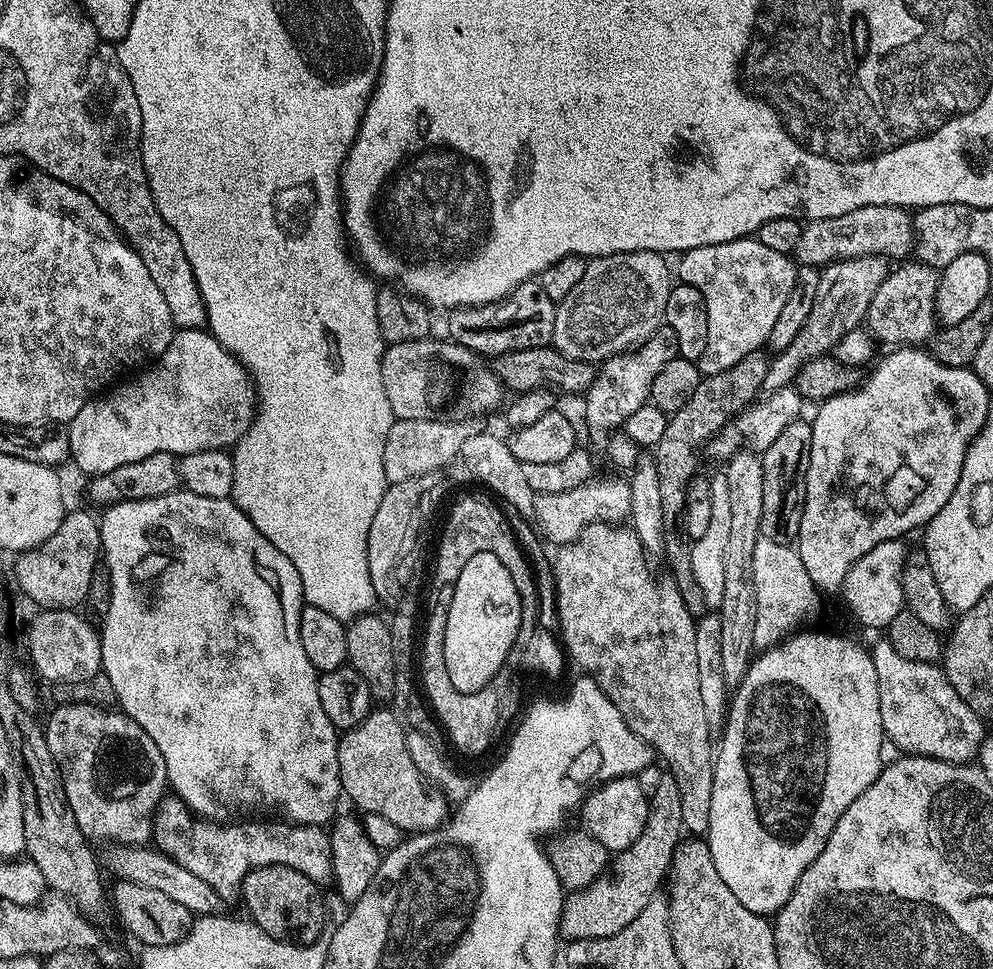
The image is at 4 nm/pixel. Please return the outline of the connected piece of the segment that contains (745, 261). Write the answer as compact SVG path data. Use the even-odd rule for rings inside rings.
M745 238L695 248L683 253L679 260L679 283L697 288L706 302L708 333L706 354L698 362L701 373L722 374L722 370L730 370L730 366L746 358L746 354L761 351L786 298L790 298L790 290L794 290L797 265L793 257L762 246L758 239Z

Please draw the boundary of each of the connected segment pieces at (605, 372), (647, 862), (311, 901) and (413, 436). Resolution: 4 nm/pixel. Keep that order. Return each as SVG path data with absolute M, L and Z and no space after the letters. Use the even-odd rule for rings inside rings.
M660 327L646 342L639 344L630 352L611 356L599 365L596 377L588 391L583 393L584 420L589 424L588 436L594 443L603 445L613 435L614 430L623 429L626 418L634 414L643 404L649 403L654 386L654 378L674 358L680 355L678 338L674 330ZM616 428L616 429L612 429Z
M665 774L658 790L650 797L648 821L634 846L615 853L610 867L590 886L573 891L564 902L564 919L560 921L560 935L565 941L606 938L626 930L651 900L657 899L672 867L672 855L684 832L682 818L682 790L671 774Z
M271 864L270 866L262 866L255 868L248 877L244 879L242 889L242 901L248 907L247 915L253 924L261 933L264 932L265 937L271 938L276 942L285 944L314 944L317 940L325 935L324 933L324 900L320 897L317 881L306 878L306 874L302 874L298 870L294 870L290 866L282 866L281 864Z
M452 418L396 420L389 427L384 447L384 469L388 483L406 482L406 478L418 478L422 474L444 470L451 460L455 461L459 457L460 448L470 434L470 428L464 424L467 423L457 422Z

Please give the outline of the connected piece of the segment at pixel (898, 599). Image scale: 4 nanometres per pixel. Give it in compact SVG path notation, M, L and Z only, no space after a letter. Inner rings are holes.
M903 539L878 542L870 554L862 554L862 558L856 560L844 579L844 600L848 603L849 610L856 615L857 622L868 628L887 629L888 624L894 622L900 612L905 611L902 574L910 552L904 549L904 543Z

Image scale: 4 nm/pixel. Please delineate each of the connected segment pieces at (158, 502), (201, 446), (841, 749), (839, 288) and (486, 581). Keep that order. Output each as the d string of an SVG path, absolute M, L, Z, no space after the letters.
M173 494L145 500L120 500L107 505L99 517L100 546L103 563L110 570L112 601L103 613L104 628L99 629L102 650L101 669L114 685L116 704L162 750L166 758L166 774L171 791L197 817L217 822L232 822L243 812L255 808L273 808L281 812L285 821L294 824L327 825L337 815L336 799L341 799L340 771L338 770L338 729L326 718L322 702L318 702L318 673L310 666L302 638L298 638L300 612L305 606L302 578L294 570L294 562L267 540L250 522L250 518L236 504L191 494Z
M181 328L173 331L170 346L166 346L155 363L145 367L140 374L136 384L120 382L111 390L105 391L102 398L88 400L86 406L82 406L82 410L78 410L78 414L74 414L74 418L68 421L68 455L71 463L76 463L85 472L85 477L113 472L118 470L118 466L142 462L142 458L150 458L150 454L159 452L168 452L179 458L202 450L228 450L238 443L252 424L256 386L244 363L225 350L214 339L211 331L204 328Z
M800 630L795 634L783 640L781 644L776 644L772 648L765 648L753 659L752 664L748 668L748 672L744 675L744 680L735 689L734 695L730 700L728 709L728 719L722 729L724 737L718 740L718 751L714 756L712 773L714 774L714 794L710 794L710 826L706 833L708 841L708 849L714 858L714 870L718 870L722 882L726 882L726 886L730 886L730 890L734 893L734 898L738 898L738 902L742 902L742 906L746 906L746 910L756 912L765 918L771 917L780 911L780 907L790 898L790 894L794 890L794 886L798 882L798 878L802 878L802 874L806 870L806 866L810 866L810 862L814 862L814 858L818 858L818 854L822 854L822 850L826 846L826 842L830 838L830 834L834 830L834 826L838 822L838 818L842 818L842 814L846 810L846 806L850 806L850 802L854 802L854 798L858 798L858 794L862 794L862 790L866 790L866 786L870 786L874 782L874 778L878 778L884 756L884 744L886 748L886 737L884 727L882 726L882 710L880 709L880 699L878 698L878 674L874 670L874 662L872 661L871 651L867 647L863 648L860 644L855 644L848 636L839 636L836 632L804 632L808 630Z
M882 256L850 258L827 265L820 273L818 298L814 298L810 318L806 318L802 330L798 330L794 342L790 342L786 350L775 353L771 357L766 370L763 391L765 393L777 392L789 387L805 364L812 359L827 357L842 337L850 334L855 328L861 327L868 315L870 302L878 286L888 277L889 271L889 261Z
M476 556L464 568L456 595L460 600L452 604L452 616L448 616L448 672L460 684L484 688L507 665L508 655L517 647L512 640L516 620L520 620L516 592L512 592L512 580L500 568L500 560Z

